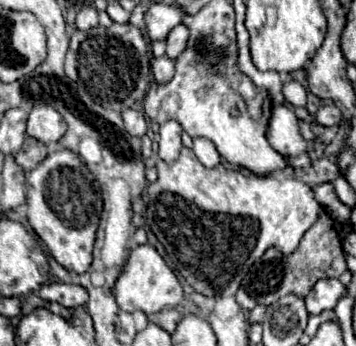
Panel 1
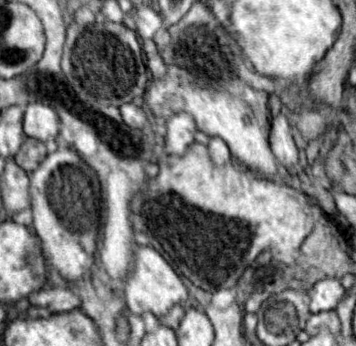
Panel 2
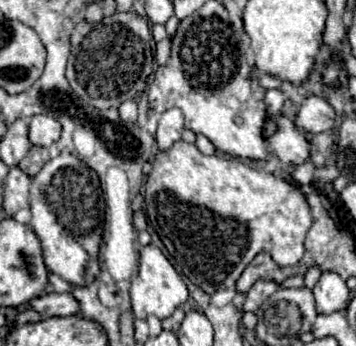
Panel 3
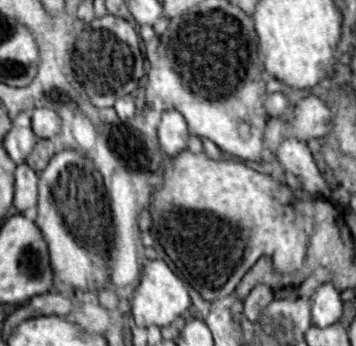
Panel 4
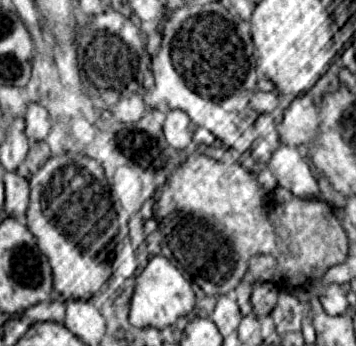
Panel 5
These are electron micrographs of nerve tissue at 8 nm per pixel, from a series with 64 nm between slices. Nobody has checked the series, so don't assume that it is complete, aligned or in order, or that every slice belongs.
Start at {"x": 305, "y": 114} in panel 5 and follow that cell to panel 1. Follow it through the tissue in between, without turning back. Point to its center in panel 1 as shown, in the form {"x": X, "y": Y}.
{"x": 329, "y": 116}

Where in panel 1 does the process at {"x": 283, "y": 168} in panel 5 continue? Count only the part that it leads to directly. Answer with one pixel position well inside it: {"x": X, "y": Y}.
{"x": 284, "y": 135}

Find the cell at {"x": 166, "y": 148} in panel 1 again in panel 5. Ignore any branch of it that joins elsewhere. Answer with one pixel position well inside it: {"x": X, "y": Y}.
{"x": 178, "y": 127}

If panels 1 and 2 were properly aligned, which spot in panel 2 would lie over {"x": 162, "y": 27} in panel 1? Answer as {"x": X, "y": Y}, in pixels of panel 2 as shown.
{"x": 153, "y": 32}

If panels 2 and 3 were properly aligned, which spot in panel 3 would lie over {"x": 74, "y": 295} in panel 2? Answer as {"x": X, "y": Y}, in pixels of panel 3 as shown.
{"x": 76, "y": 297}

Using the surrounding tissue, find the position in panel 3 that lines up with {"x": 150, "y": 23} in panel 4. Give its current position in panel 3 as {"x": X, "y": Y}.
{"x": 161, "y": 21}

